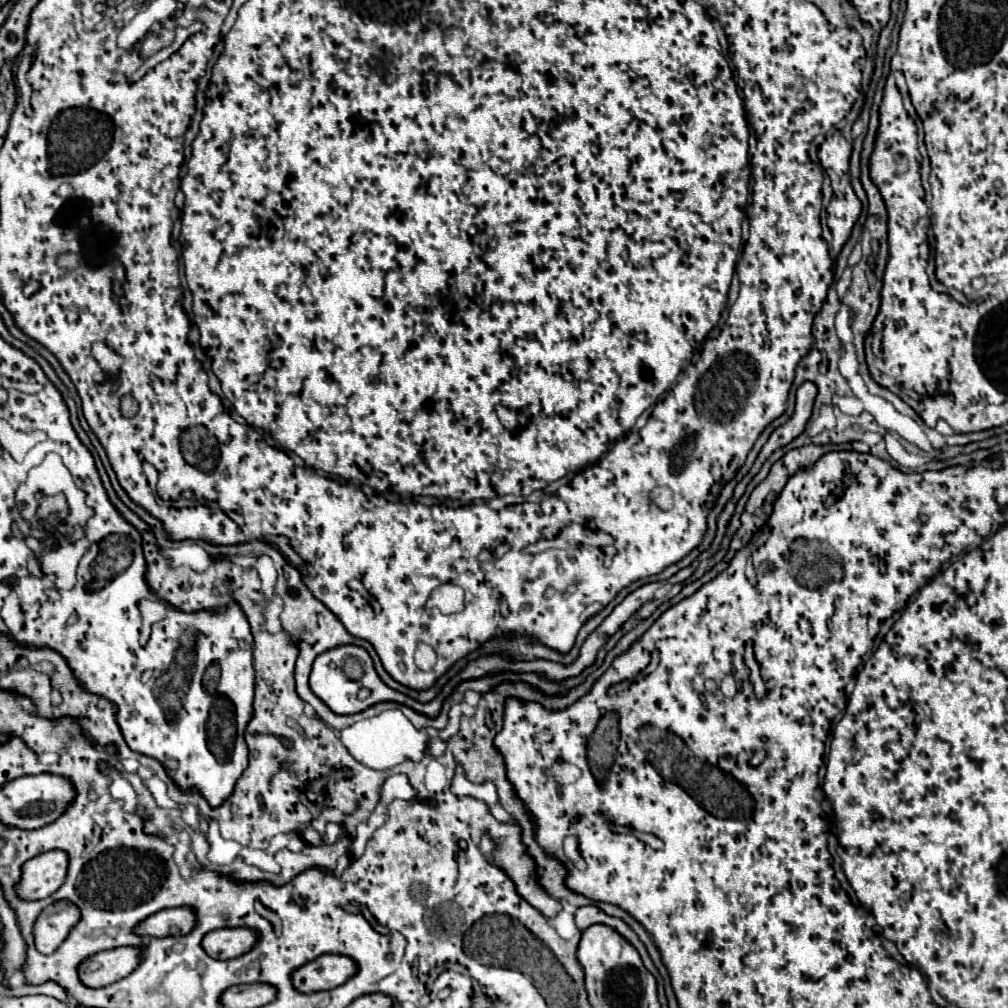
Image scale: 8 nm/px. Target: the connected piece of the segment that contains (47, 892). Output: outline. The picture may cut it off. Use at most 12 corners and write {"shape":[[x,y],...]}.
{"shape":[[63,850],[31,858],[23,866],[17,894],[41,900],[67,878]]}

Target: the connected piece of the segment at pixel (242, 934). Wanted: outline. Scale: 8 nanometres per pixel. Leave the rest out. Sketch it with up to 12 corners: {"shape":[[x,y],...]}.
{"shape":[[255,930],[209,932],[201,946],[211,958],[231,960],[259,942]]}

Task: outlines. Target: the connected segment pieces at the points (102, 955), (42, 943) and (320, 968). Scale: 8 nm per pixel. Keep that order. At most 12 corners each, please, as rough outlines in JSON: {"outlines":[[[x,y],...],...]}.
{"outlines":[[[141,946],[89,956],[79,966],[85,986],[107,986],[143,960]],[[53,902],[35,922],[35,946],[51,954],[79,922],[73,902]],[[323,954],[293,972],[299,992],[331,990],[357,974],[357,962]]]}

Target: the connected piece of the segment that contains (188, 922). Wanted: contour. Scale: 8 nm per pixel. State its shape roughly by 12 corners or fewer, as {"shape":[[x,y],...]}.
{"shape":[[161,910],[143,920],[139,936],[183,936],[195,928],[195,910]]}

